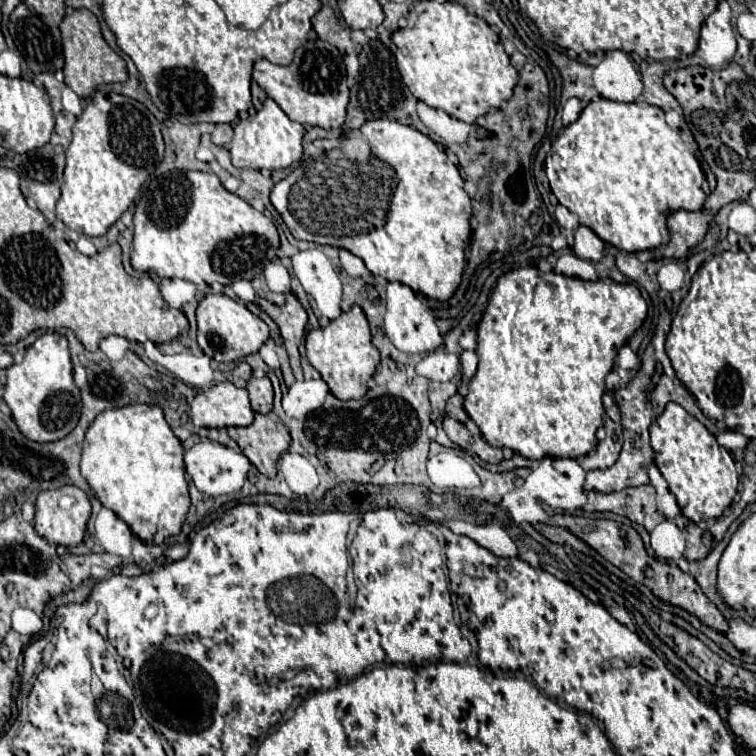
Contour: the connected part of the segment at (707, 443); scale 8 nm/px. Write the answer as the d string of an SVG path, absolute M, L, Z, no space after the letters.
M668 403L664 413L652 421L650 425L650 445L654 449L654 461L656 467L660 469L660 473L664 475L664 479L668 481L670 491L676 495L678 507L682 511L684 517L692 519L692 521L708 521L708 519L716 519L720 517L732 503L732 499L736 497L736 487L738 487L738 471L736 471L736 463L732 459L732 455L718 445L716 437L690 413L686 413L678 403Z

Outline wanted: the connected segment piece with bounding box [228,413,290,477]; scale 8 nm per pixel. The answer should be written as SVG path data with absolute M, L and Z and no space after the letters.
M256 413L254 423L248 427L228 427L228 435L238 443L250 463L266 477L276 477L276 461L290 447L290 435L276 413Z

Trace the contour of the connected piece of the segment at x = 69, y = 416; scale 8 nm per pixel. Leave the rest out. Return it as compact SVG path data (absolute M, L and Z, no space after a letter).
M46 333L38 337L26 349L22 363L14 363L6 369L2 399L10 407L12 417L24 437L38 443L66 437L76 427L82 411L80 391L72 379L72 361L66 339L58 333Z

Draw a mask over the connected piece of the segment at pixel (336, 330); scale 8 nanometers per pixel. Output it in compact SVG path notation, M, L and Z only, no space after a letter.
M352 305L350 311L330 321L328 327L324 329L318 327L314 331L308 331L306 357L310 365L328 383L332 395L342 401L364 397L364 393L368 391L368 379L372 377L376 365L380 363L380 353L370 341L370 327L366 315L358 305Z

